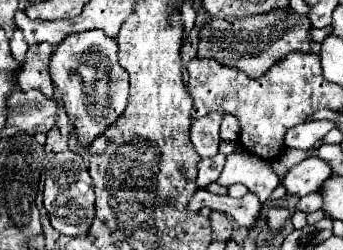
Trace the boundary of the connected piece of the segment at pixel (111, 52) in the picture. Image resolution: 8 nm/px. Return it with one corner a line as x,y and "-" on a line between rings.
87,30
65,36
51,54
49,70
53,84
61,92
69,120
79,134
79,144
83,146
91,144
95,136
107,130
107,126
111,126
111,122
115,122
127,106
127,70
119,66
115,38
103,34
103,30

